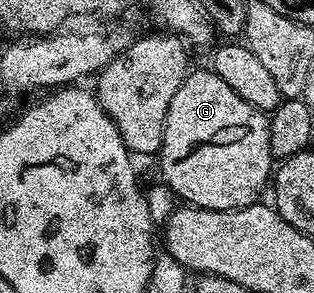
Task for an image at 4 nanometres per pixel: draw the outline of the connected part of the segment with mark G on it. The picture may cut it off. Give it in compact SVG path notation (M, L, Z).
M205 69L205 71L189 70L187 77L178 85L178 93L174 93L174 101L170 101L170 109L166 113L166 129L164 130L164 144L160 146L158 160L160 159L160 171L164 174L163 182L173 191L177 200L194 207L204 207L207 211L233 211L239 207L249 207L251 203L257 202L264 191L264 186L269 186L270 176L274 171L274 156L270 149L270 125L269 116L263 111L259 111L250 101L242 101L222 77L218 77L215 71Z

